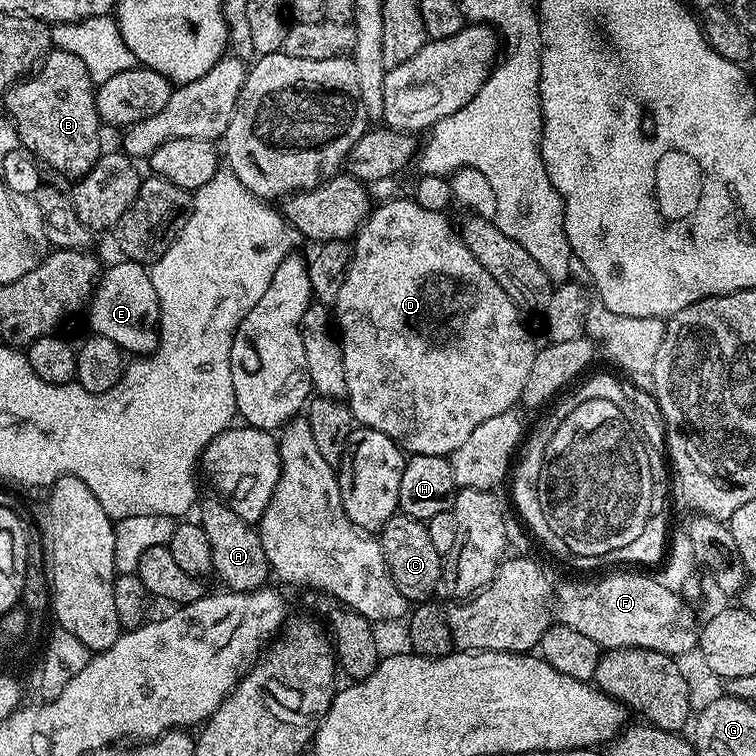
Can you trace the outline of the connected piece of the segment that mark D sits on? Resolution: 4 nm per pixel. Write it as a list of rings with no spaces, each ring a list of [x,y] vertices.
[[[389,198],[377,203],[356,233],[352,244],[352,261],[344,271],[342,290],[338,290],[334,305],[334,323],[342,346],[342,366],[346,366],[346,403],[352,409],[352,419],[357,425],[386,434],[386,438],[399,444],[405,453],[451,457],[452,452],[458,450],[458,446],[462,446],[466,438],[470,438],[472,431],[486,422],[486,418],[513,411],[521,403],[526,377],[530,375],[530,366],[534,366],[538,348],[537,345],[532,345],[532,336],[528,333],[527,326],[520,321],[520,309],[516,308],[506,291],[498,286],[498,282],[467,249],[461,233],[455,227],[452,229],[451,222],[447,220],[449,217],[442,212],[422,210],[415,199],[396,199]]]

